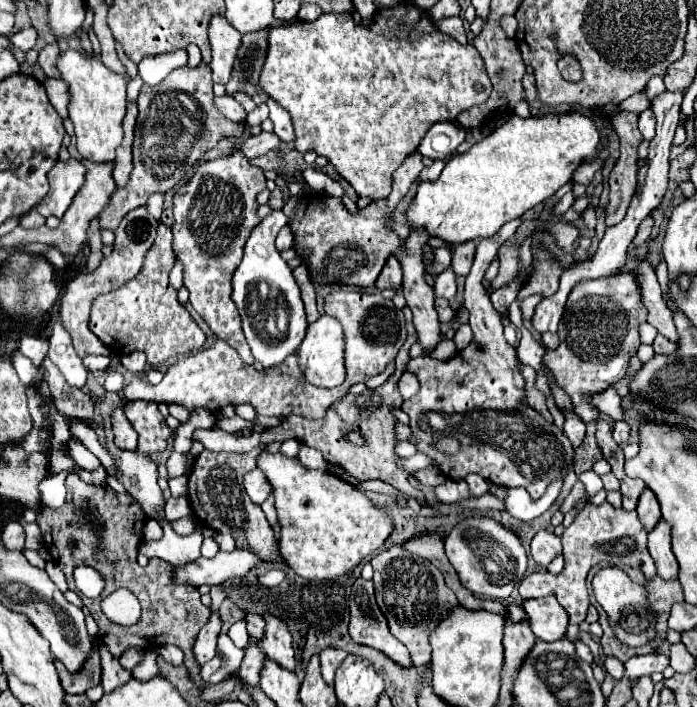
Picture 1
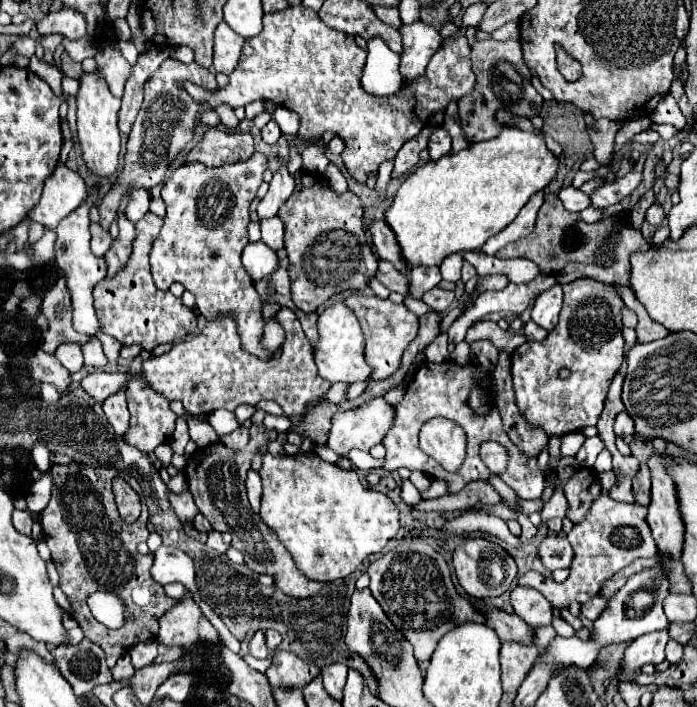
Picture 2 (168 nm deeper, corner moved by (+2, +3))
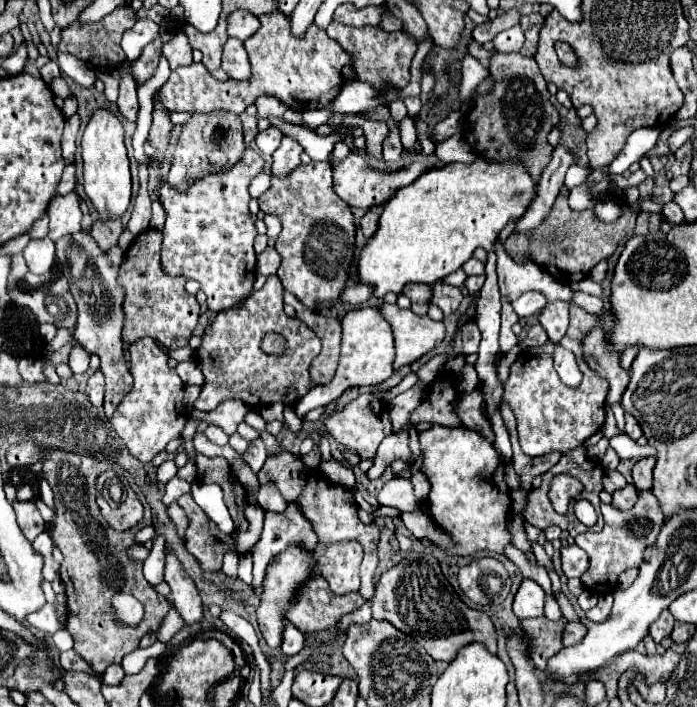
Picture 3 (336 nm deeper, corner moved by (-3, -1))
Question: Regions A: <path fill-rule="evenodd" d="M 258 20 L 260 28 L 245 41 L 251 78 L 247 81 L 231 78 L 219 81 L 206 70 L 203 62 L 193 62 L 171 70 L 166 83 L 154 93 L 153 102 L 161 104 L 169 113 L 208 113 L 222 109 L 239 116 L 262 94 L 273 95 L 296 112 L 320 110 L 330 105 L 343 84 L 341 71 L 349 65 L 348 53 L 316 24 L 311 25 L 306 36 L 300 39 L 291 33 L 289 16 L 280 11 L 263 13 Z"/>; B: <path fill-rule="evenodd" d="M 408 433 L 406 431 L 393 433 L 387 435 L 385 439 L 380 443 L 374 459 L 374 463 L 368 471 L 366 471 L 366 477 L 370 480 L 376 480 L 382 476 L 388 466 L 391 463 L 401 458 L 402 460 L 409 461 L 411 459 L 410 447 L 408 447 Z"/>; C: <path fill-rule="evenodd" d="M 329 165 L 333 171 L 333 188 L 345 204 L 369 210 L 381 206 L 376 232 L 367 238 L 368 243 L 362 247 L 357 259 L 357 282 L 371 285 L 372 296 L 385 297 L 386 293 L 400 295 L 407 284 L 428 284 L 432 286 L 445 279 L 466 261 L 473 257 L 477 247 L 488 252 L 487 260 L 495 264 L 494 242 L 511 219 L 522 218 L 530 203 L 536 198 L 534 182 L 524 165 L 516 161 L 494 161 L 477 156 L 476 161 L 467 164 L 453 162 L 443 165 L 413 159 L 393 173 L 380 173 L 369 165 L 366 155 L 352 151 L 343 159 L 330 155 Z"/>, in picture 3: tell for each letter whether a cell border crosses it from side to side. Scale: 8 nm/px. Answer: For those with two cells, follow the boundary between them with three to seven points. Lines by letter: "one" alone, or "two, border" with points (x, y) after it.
A: one
B: one
C: two, border (438, 165), (427, 170), (406, 186), (400, 187), (382, 206)

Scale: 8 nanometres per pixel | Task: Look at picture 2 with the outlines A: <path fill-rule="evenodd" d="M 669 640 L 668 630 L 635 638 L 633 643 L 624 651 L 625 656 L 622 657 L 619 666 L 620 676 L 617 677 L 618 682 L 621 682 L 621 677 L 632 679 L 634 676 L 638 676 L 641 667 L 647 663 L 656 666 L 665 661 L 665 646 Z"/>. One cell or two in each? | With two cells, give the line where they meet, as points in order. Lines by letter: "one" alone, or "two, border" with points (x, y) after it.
A: one

